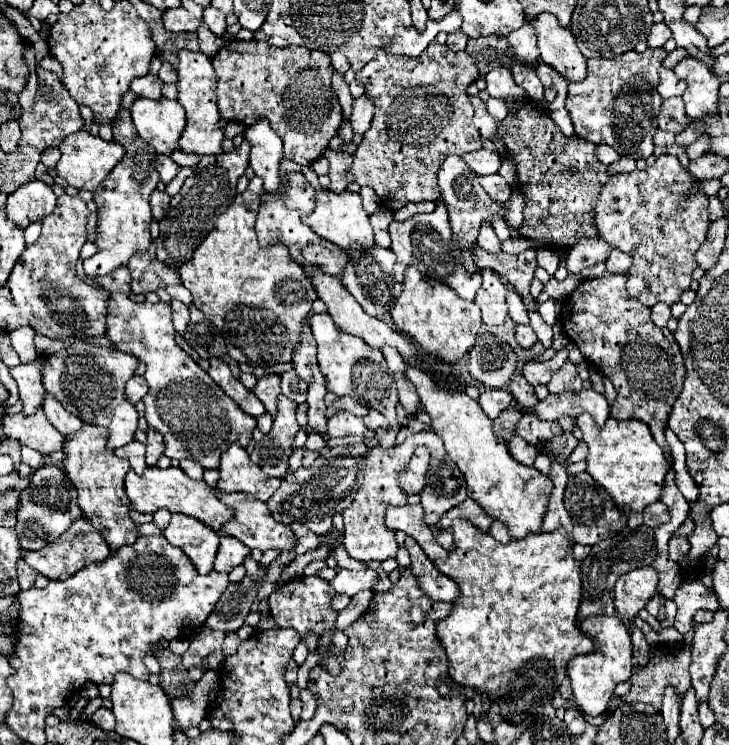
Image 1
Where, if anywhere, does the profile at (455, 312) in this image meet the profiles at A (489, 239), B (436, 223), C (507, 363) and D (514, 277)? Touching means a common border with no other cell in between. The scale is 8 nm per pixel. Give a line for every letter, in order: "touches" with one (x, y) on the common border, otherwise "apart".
A: apart
B: touches (435, 280)
C: touches (474, 341)
D: apart

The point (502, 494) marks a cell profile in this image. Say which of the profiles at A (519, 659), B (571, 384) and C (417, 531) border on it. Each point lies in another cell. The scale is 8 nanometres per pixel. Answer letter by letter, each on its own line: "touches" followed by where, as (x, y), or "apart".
A: touches (526, 535)
B: apart
C: apart

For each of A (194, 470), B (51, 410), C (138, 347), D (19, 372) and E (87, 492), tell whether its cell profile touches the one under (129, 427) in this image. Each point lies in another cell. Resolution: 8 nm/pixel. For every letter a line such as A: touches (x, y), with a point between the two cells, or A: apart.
A: apart
B: touches (65, 408)
C: touches (128, 352)
D: touches (40, 377)
E: touches (106, 434)

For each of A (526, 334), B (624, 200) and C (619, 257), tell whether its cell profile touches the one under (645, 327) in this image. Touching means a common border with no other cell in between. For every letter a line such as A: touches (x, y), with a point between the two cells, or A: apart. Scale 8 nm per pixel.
A: apart
B: touches (632, 295)
C: touches (615, 272)

